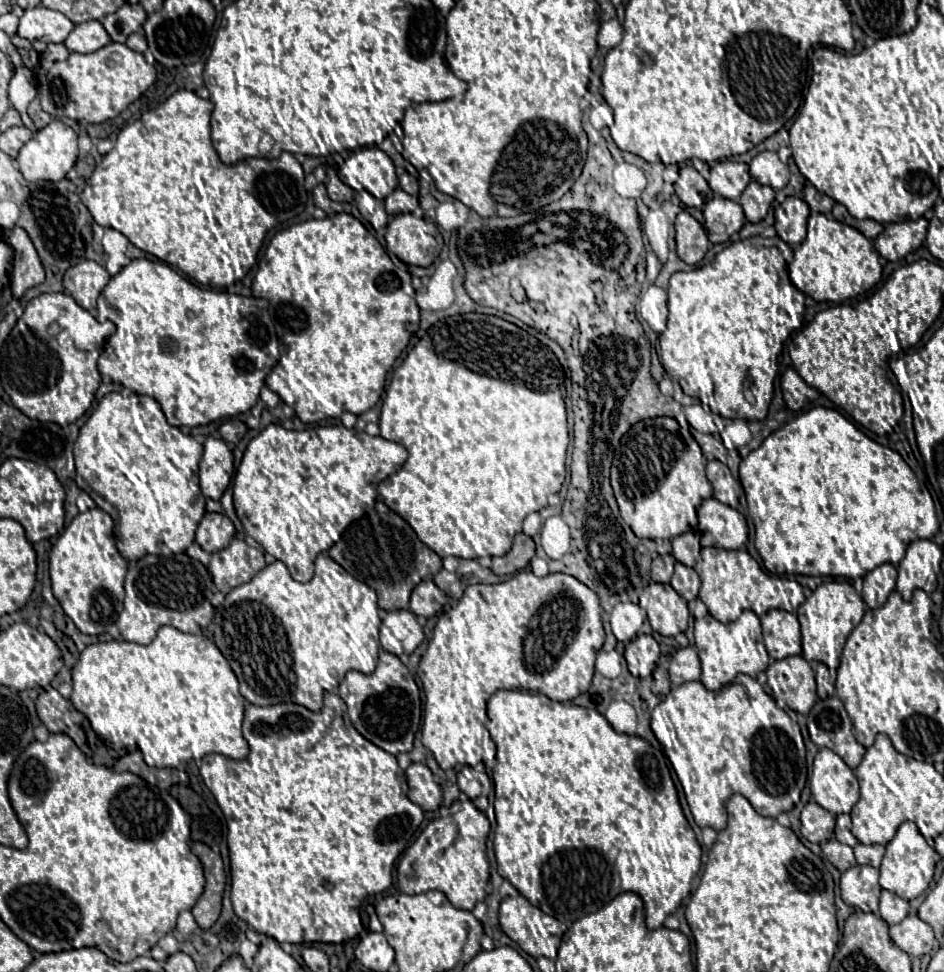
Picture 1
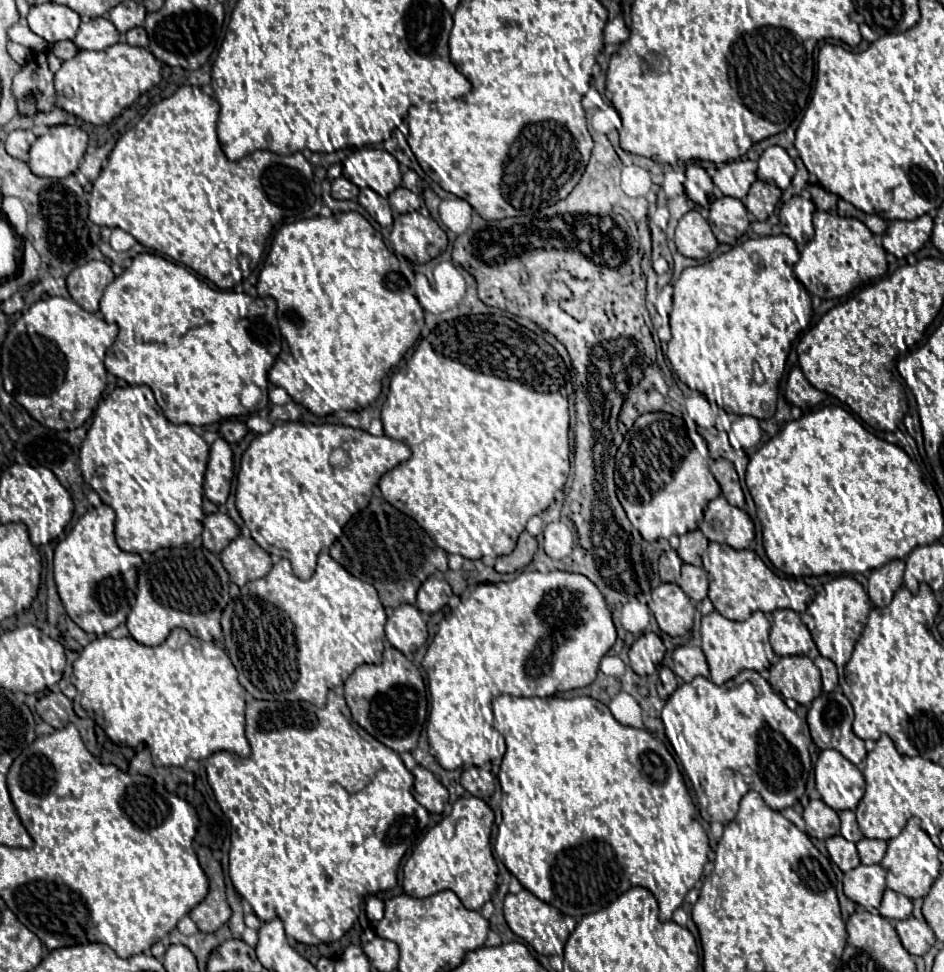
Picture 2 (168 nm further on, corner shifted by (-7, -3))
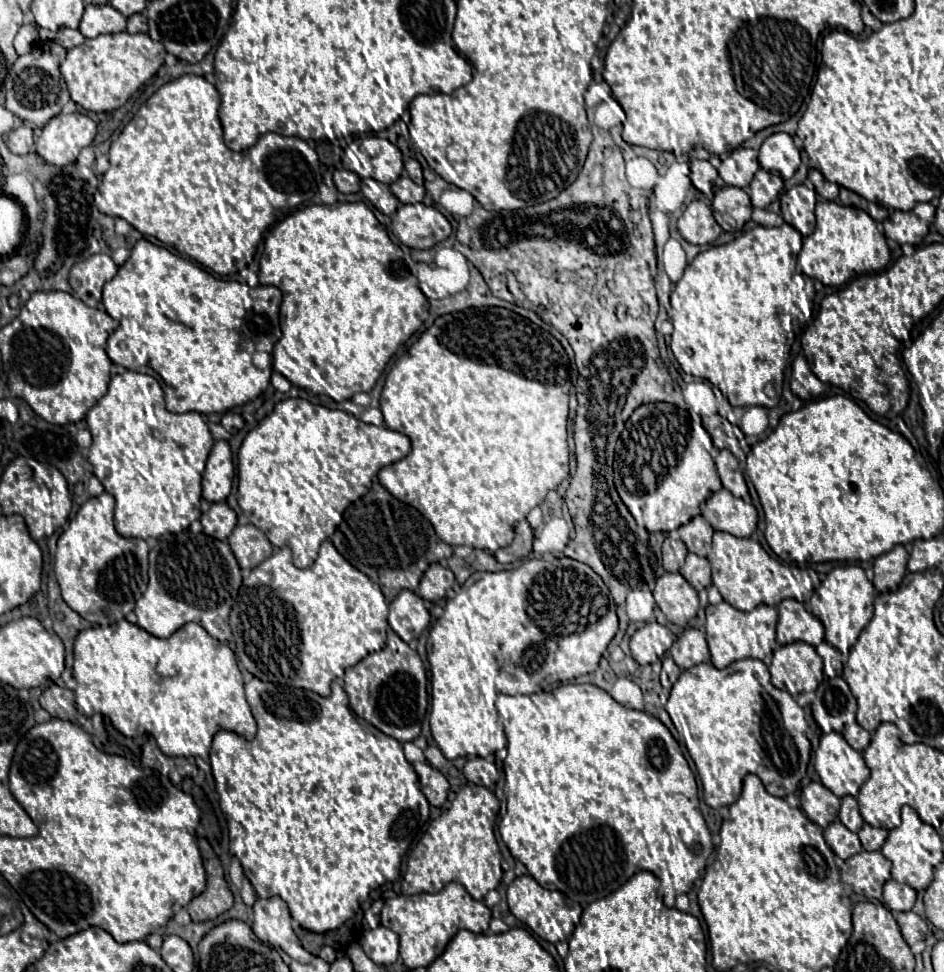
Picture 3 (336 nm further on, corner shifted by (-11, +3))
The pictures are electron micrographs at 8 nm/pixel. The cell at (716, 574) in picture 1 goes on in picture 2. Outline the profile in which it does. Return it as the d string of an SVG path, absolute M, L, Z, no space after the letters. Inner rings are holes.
M710 542L704 554L704 568L710 576L708 598L712 600L714 608L728 620L746 620L756 610L764 614L790 608L804 612L811 599L812 592L804 581L777 576L752 550L734 550L732 546Z

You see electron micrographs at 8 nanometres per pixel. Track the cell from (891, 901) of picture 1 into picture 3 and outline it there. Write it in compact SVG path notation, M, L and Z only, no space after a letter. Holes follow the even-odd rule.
M888 880L884 884L884 900L882 902L892 912L912 910L912 906L916 902L916 890L906 884L900 884L896 880Z

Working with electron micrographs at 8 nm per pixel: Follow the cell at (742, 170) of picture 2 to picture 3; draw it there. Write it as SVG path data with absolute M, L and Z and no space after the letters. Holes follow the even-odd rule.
M738 148L722 158L718 174L728 186L746 190L750 186L750 180L758 172L758 168L760 168L758 152L748 148Z

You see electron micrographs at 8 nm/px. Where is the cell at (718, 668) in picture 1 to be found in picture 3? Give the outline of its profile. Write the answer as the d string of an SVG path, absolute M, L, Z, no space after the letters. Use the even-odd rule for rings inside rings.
M720 602L716 606L708 606L706 614L706 640L712 654L712 664L716 668L726 668L728 664L742 658L758 658L766 666L772 660L772 654L780 645L776 641L776 620L778 612L774 606L760 604L752 612L740 612L732 608L728 602Z

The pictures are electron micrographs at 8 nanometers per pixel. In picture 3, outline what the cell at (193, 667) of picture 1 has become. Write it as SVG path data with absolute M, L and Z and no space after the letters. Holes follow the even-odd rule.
M120 620L112 626L106 626L106 628L88 628L84 632L80 632L76 636L76 644L74 644L74 678L78 682L76 686L76 708L77 710L86 716L91 714L104 714L110 718L112 726L122 732L127 737L136 737L141 734L152 734L158 748L162 750L162 754L166 756L200 756L200 758L208 758L208 752L210 752L210 744L212 744L212 738L220 732L220 730L228 730L228 732L238 732L240 736L244 736L246 740L252 740L254 734L256 734L256 722L254 722L254 716L250 712L250 706L246 702L246 696L244 696L244 682L242 682L242 672L238 670L238 664L236 664L236 656L234 652L228 648L228 644L224 642L218 642L214 640L200 624L186 624L182 626L180 630L176 630L170 638L156 638L152 634L148 634L146 630L142 630L140 626L136 624L130 624L126 620Z

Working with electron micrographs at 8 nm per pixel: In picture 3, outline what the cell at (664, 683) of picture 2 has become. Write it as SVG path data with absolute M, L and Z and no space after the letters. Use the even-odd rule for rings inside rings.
M670 656L662 660L662 670L660 674L660 683L663 687L671 689L674 682L680 676L680 668L675 664Z

